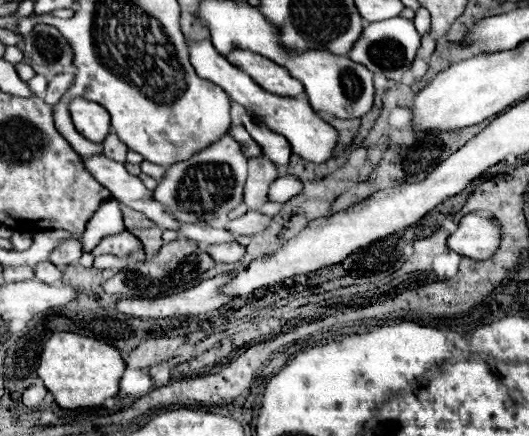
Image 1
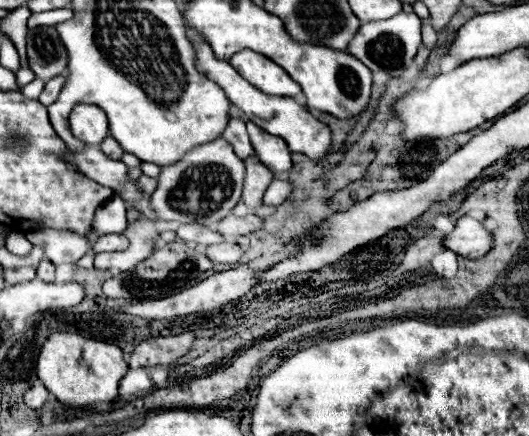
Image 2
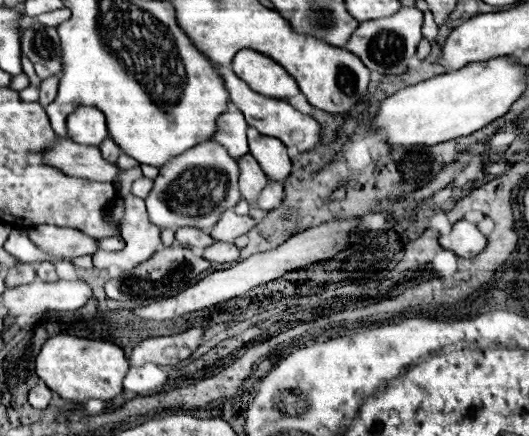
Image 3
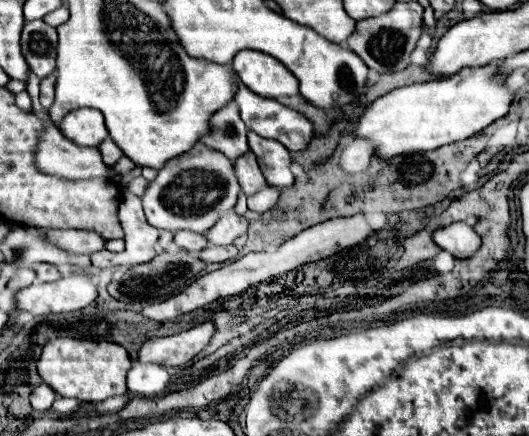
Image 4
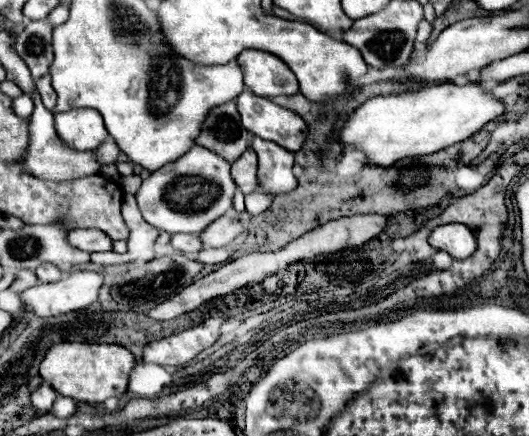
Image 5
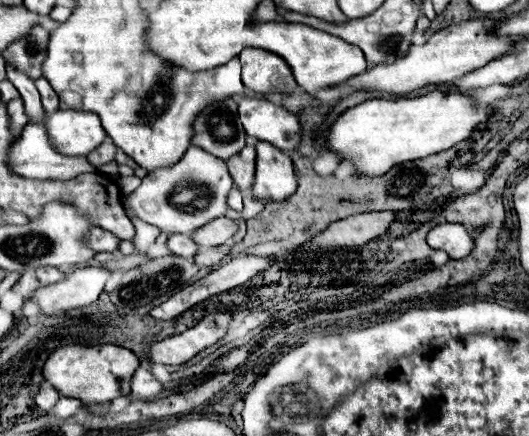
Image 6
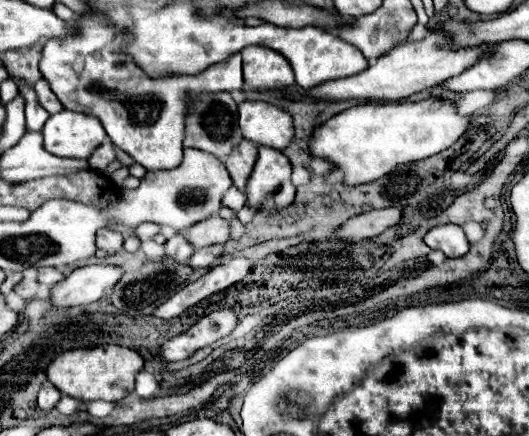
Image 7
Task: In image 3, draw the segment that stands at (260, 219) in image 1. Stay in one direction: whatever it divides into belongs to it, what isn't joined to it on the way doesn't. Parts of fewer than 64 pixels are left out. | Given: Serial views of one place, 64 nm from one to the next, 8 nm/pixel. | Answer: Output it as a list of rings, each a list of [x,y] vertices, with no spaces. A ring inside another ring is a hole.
[[[228,210],[218,220],[218,224],[210,230],[210,236],[216,242],[234,242],[236,236],[246,234],[254,226],[256,226],[256,220],[252,220],[250,216],[238,216],[234,214],[234,210]]]

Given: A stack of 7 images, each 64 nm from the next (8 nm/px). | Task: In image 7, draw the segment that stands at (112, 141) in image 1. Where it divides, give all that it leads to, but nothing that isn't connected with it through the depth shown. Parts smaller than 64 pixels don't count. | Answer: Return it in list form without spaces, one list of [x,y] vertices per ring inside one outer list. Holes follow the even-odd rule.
[[[106,140],[106,142],[100,144],[100,146],[94,150],[94,154],[88,158],[88,166],[90,166],[90,170],[94,170],[94,172],[104,172],[104,170],[108,168],[108,164],[114,162],[114,160],[116,160],[114,144]]]

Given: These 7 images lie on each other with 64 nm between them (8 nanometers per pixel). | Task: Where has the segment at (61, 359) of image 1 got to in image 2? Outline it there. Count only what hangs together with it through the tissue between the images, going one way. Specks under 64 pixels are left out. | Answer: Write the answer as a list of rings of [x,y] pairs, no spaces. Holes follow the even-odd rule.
[[[52,334],[38,354],[38,378],[44,386],[68,406],[88,406],[92,402],[112,402],[118,398],[118,384],[128,372],[128,364],[124,362],[124,352],[106,342],[88,340],[78,334]]]

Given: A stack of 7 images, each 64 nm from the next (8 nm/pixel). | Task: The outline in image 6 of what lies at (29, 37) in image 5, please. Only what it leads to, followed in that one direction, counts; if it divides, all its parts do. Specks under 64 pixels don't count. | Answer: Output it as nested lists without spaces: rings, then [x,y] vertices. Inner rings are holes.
[[[36,26],[28,38],[10,44],[2,52],[2,58],[14,68],[20,68],[32,80],[38,80],[42,76],[40,64],[46,58],[46,50],[48,50],[48,30]]]

